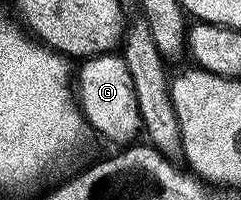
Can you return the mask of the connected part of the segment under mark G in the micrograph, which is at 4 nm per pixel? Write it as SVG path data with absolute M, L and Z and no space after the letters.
M111 51L101 53L99 57L87 57L79 65L82 66L76 69L76 100L85 124L115 141L116 146L129 146L137 138L134 136L140 133L143 123L125 56Z

